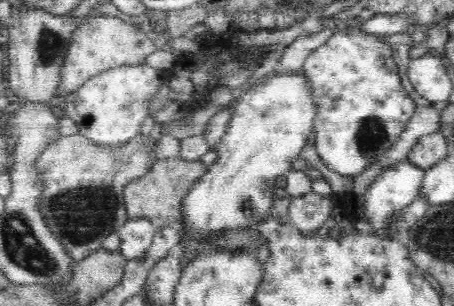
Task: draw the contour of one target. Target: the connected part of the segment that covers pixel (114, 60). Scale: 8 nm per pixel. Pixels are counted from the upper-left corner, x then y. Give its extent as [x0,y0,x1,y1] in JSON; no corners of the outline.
[56,16,156,101]

